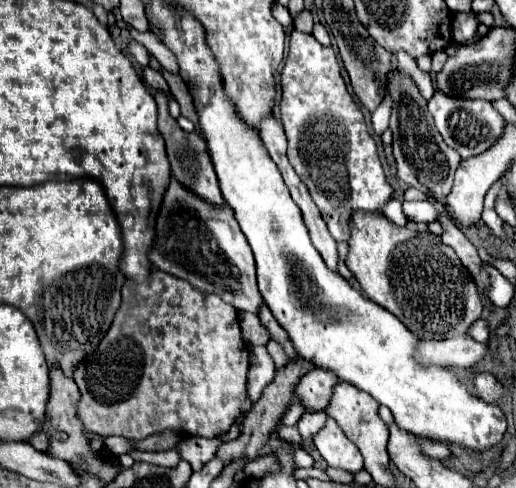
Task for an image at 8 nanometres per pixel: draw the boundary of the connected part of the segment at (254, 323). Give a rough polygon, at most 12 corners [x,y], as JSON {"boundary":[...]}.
{"boundary":[[250,314],[238,316],[242,338],[250,346],[270,340],[262,322]]}

